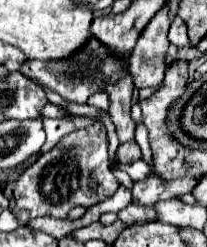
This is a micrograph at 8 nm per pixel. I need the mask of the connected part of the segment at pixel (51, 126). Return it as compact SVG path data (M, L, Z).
M68 116L68 118L44 118L44 130L46 130L46 142L40 150L38 156L42 156L44 152L52 150L58 140L68 134L70 130L74 128L80 128L80 126L90 126L94 122L94 118L84 118L84 116Z

